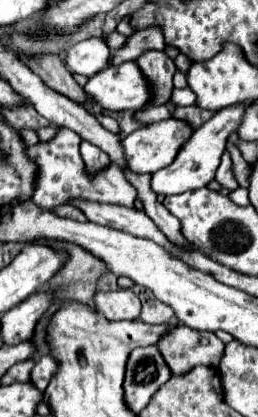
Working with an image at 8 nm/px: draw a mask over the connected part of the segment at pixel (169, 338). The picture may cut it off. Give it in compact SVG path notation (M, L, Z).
M189 326L173 328L159 344L171 376L181 376L195 366L217 368L225 344L213 332L199 332Z

